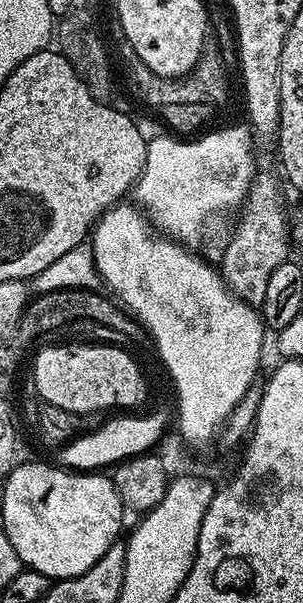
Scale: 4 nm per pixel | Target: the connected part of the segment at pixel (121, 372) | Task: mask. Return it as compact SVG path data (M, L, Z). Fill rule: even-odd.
M77 346L74 350L45 350L33 362L33 386L41 390L41 402L50 402L71 412L112 411L112 406L137 406L145 394L145 378L137 374L137 362L125 350L104 350L101 346Z

